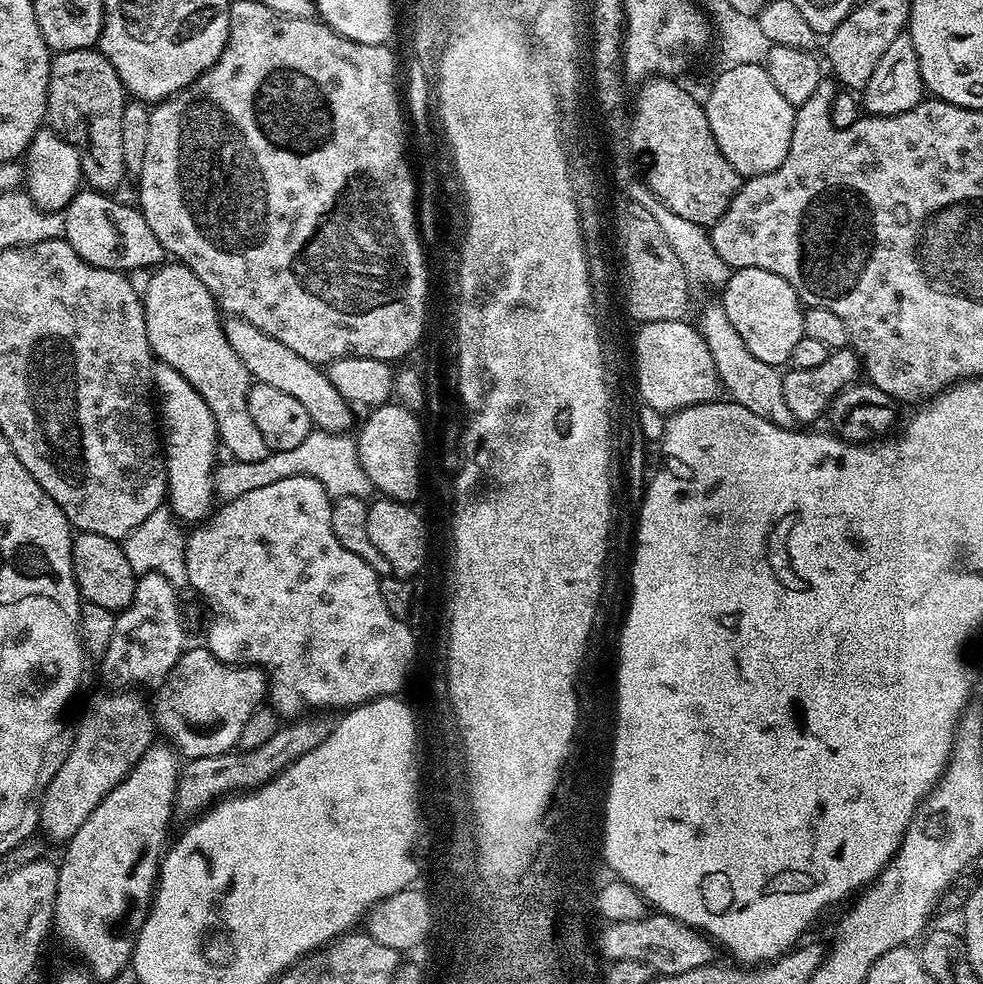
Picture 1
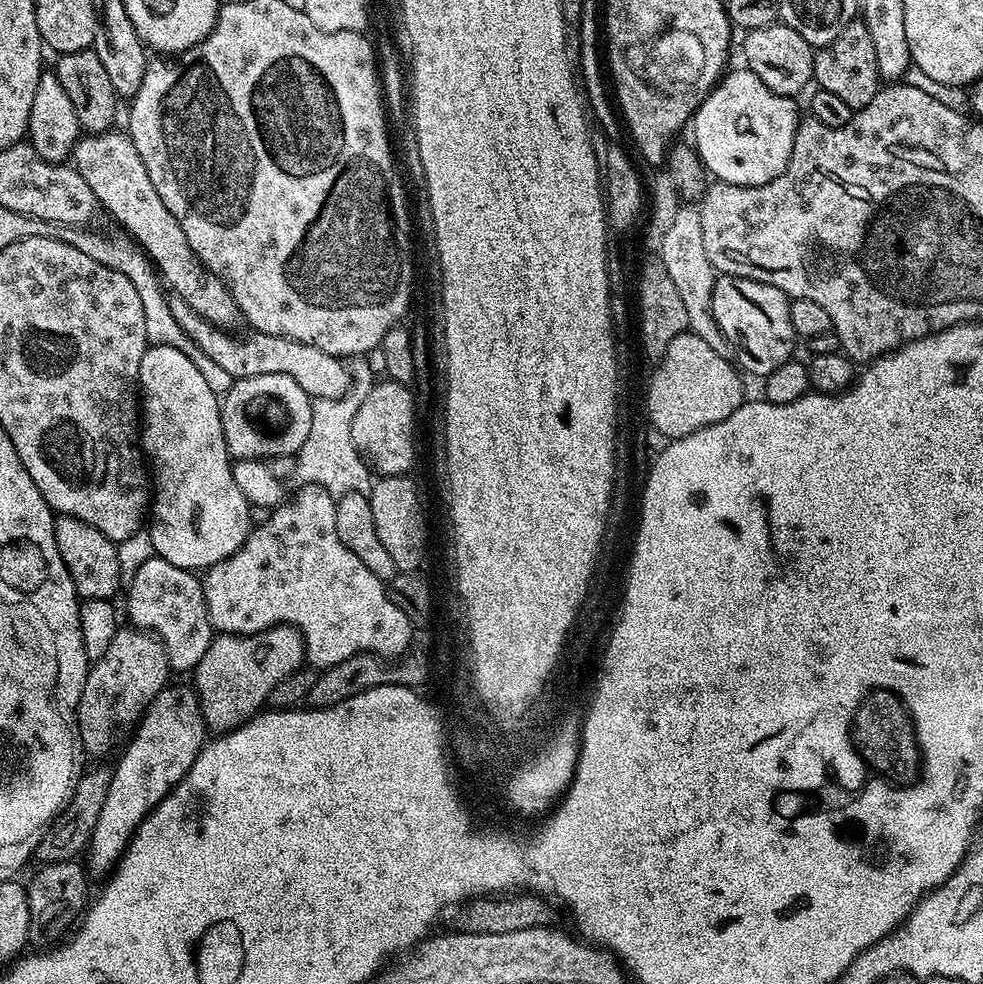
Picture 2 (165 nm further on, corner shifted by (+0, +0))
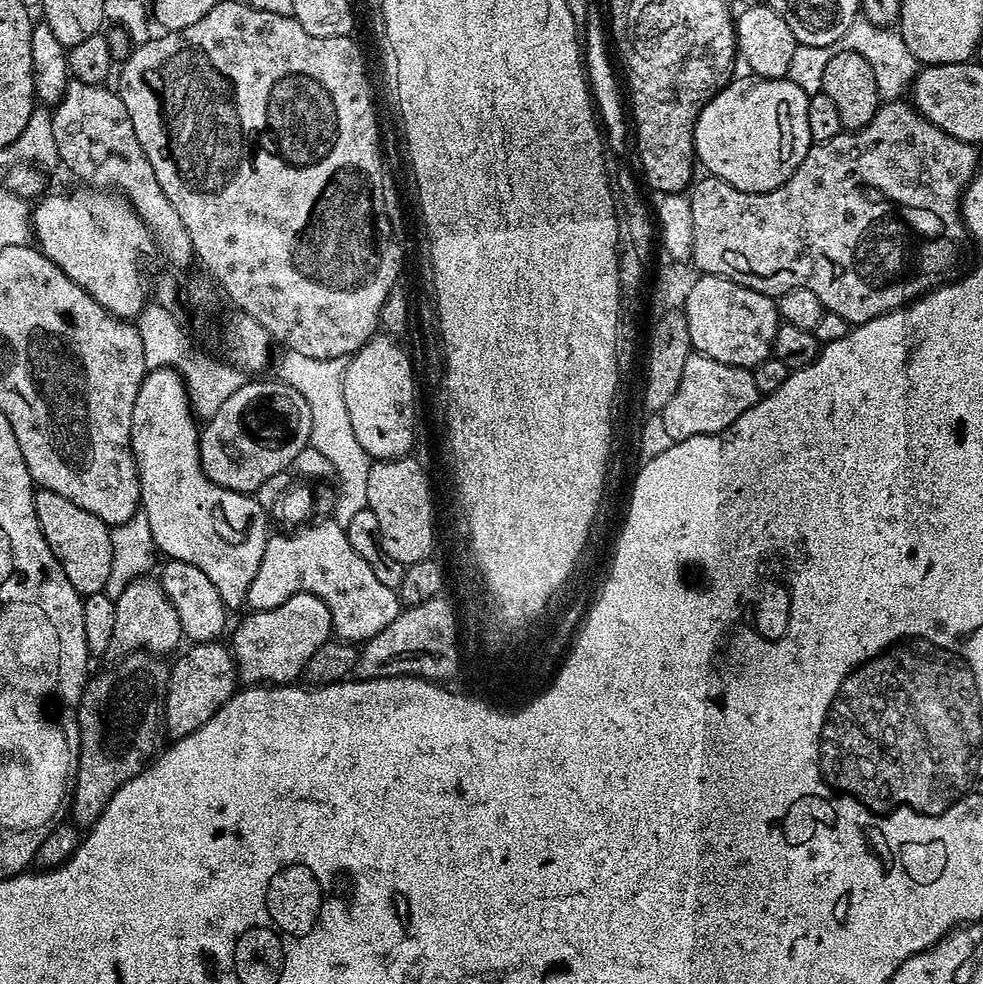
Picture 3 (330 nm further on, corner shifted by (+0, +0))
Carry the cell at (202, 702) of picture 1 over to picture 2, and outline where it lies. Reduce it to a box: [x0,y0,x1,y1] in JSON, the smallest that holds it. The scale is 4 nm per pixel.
[194,624,305,733]

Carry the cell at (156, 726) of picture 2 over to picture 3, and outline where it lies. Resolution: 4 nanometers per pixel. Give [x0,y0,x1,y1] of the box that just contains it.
[164,643,238,738]

